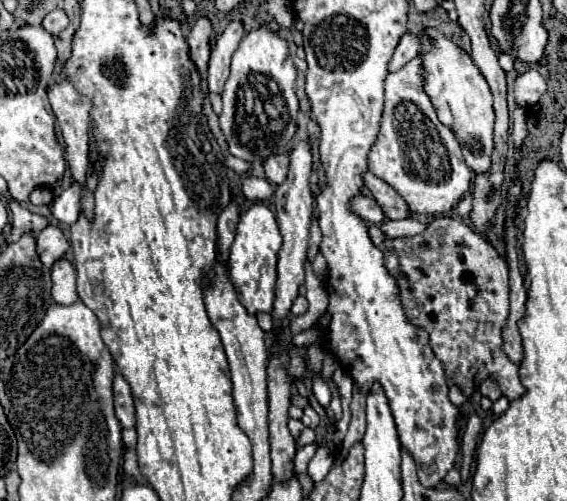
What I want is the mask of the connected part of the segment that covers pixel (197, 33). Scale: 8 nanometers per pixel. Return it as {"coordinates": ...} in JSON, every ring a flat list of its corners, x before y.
{"coordinates":[[199,17,197,23,193,25,187,43,189,43,189,57,195,63,197,71,207,69,209,63,209,39,211,39,211,23,207,17]]}

